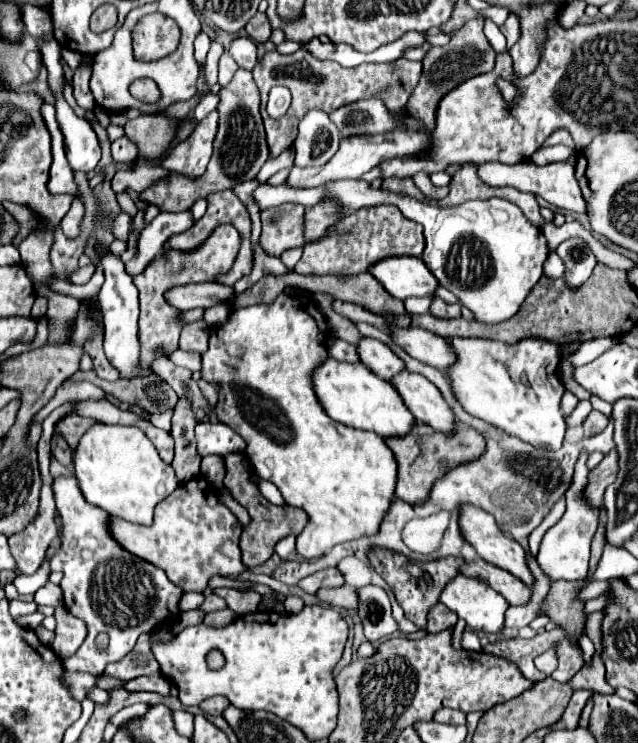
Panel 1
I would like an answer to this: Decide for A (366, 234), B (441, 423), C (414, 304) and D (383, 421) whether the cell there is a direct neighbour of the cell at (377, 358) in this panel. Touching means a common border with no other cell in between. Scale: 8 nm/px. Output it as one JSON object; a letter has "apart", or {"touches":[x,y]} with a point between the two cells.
{"A":"apart","B":{"touches":[397,375]},"C":"apart","D":{"touches":[375,373]}}

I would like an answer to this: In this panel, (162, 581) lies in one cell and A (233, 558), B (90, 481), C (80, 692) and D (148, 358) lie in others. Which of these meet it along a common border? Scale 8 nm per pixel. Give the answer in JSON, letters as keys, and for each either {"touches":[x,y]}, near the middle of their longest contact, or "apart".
{"A":{"touches":[142,558]},"B":{"touches":[89,501]},"C":{"touches":[83,672]},"D":"apart"}

